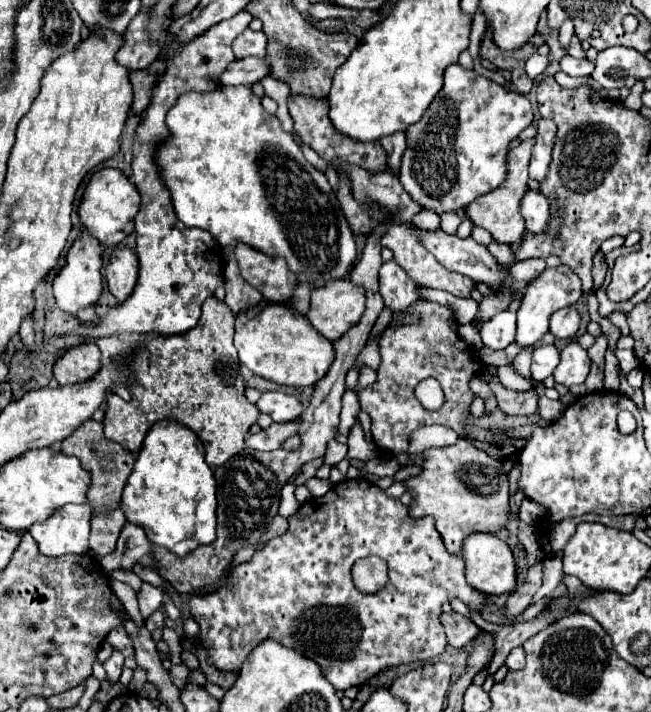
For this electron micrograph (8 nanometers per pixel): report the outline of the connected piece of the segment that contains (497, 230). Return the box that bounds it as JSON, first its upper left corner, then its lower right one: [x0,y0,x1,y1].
[464,140,534,244]

